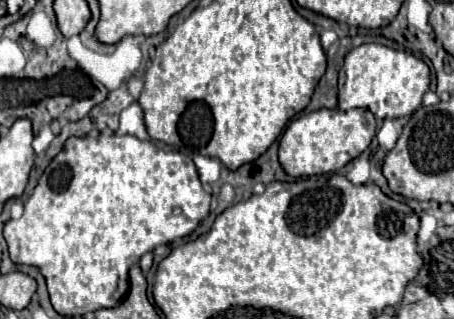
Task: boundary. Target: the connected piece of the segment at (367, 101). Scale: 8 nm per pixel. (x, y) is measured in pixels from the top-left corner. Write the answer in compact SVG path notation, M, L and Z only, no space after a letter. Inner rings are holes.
M361 44L345 56L345 64L339 72L339 108L367 108L379 118L401 118L421 104L429 84L429 66L413 54L383 44Z

